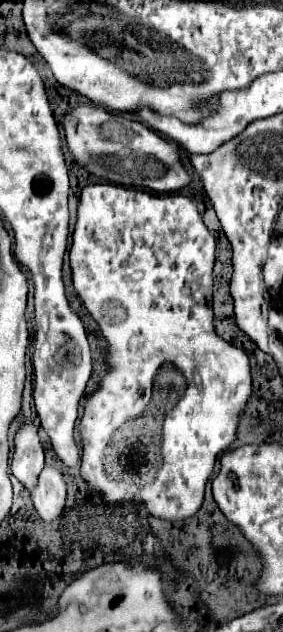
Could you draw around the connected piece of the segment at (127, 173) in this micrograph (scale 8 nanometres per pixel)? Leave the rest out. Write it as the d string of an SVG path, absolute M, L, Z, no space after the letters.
M76 106L62 118L70 156L92 176L112 184L146 188L152 192L174 192L190 184L190 176L180 164L178 146L124 114L110 114L98 106Z

